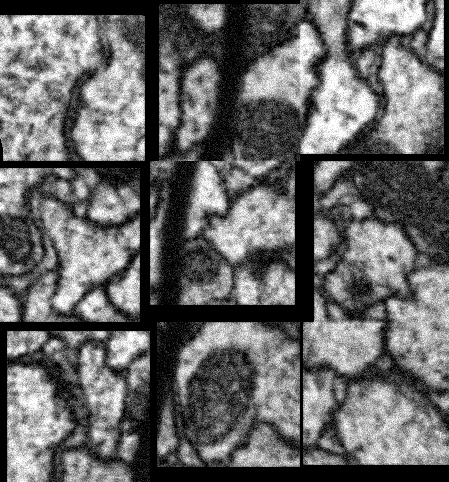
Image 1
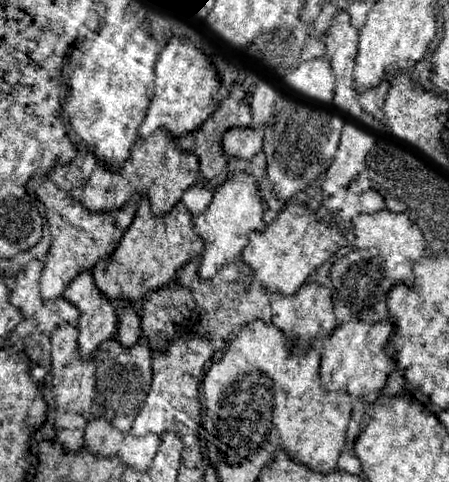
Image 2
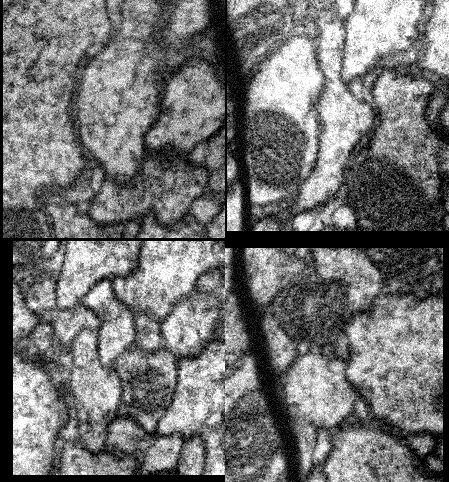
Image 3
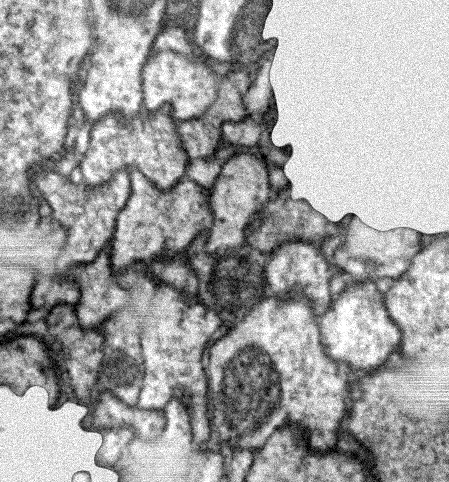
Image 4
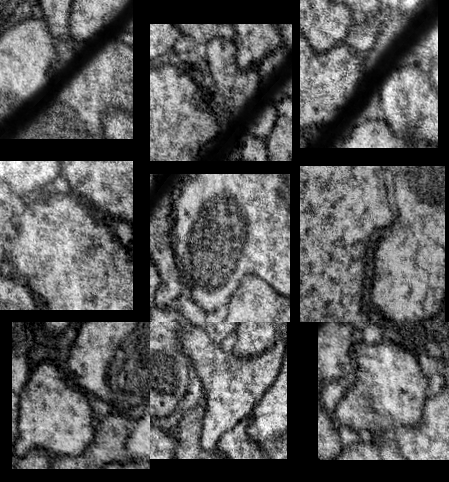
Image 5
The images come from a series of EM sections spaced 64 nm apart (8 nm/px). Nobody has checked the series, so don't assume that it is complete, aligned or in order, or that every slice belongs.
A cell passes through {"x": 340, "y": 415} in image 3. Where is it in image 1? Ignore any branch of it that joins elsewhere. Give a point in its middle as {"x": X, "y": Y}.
{"x": 347, "y": 338}

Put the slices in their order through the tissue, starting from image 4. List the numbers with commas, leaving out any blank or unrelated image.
4, 5, 1, 2, 3

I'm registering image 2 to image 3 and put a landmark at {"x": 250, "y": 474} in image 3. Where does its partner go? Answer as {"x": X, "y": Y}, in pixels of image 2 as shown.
{"x": 240, "y": 467}

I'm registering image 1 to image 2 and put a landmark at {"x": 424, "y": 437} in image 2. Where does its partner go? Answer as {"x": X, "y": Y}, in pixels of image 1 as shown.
{"x": 415, "y": 423}

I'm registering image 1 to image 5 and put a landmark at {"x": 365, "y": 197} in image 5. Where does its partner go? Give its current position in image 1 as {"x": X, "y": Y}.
{"x": 77, "y": 41}

